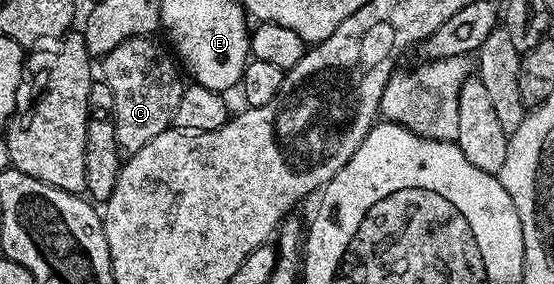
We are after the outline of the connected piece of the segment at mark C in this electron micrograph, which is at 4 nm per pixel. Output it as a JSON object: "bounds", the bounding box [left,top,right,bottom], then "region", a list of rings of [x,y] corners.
{"bounds":[100,35,184,156],"region":[[[137,35],[116,45],[116,49],[100,59],[101,78],[110,90],[108,101],[114,105],[112,120],[118,150],[127,156],[144,149],[152,137],[160,137],[160,133],[171,130],[176,105],[180,105],[184,86],[183,72],[175,56],[165,46],[162,48],[156,40],[154,37]]]}

